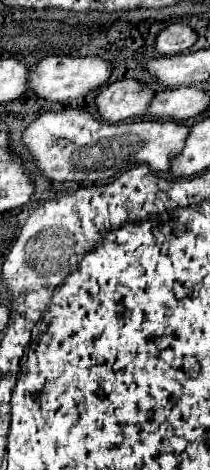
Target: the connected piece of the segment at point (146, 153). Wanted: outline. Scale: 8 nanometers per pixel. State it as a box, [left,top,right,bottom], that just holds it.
[22,108,190,182]

